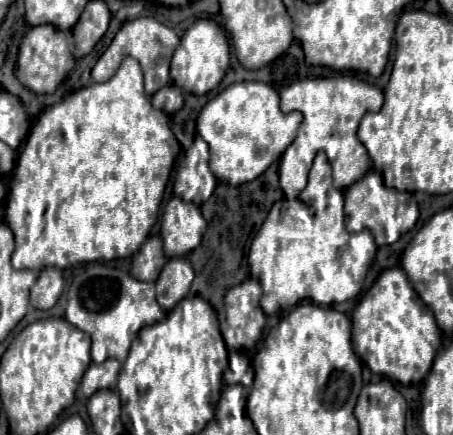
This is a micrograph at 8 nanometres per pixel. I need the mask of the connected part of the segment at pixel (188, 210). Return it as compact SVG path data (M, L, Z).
M172 197L162 213L160 236L164 241L166 257L184 257L200 245L206 221L194 203Z

